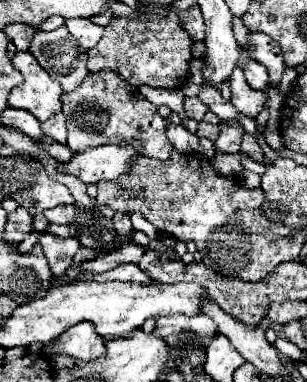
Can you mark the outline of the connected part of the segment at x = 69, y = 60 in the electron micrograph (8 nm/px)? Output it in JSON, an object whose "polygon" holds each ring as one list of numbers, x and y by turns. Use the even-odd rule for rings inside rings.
{"polygon":[[65,27,55,31,37,31,29,51,43,69,59,81,63,91,73,91,87,77,87,49,81,49]]}

